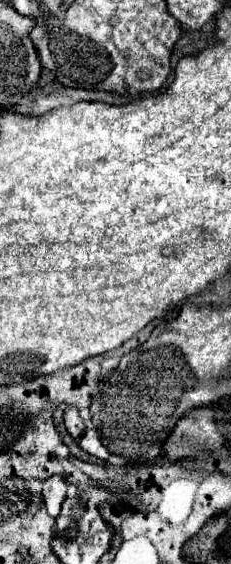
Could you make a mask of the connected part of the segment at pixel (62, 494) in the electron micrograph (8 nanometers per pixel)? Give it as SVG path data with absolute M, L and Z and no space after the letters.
M54 475L54 477L44 481L42 501L44 501L50 517L58 517L62 501L66 499L66 489L68 489L68 483L62 477L58 477L58 475Z

